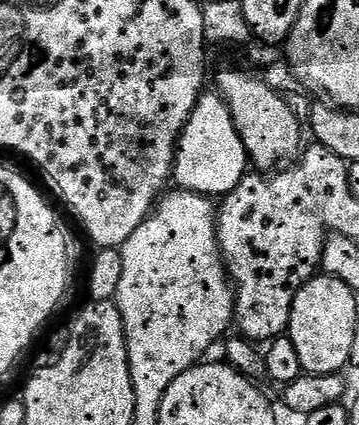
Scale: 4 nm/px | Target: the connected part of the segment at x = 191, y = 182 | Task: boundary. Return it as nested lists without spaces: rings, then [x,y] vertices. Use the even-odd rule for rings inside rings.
[[[210,91],[198,99],[196,110],[192,110],[192,118],[186,123],[186,129],[178,140],[178,156],[174,160],[172,180],[181,191],[225,198],[248,175],[248,157],[226,99],[217,91]]]

